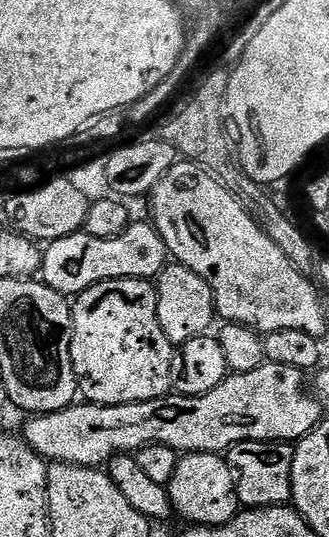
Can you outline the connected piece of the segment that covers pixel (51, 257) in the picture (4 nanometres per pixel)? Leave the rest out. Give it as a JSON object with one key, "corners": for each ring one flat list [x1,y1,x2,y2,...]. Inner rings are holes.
{"corners":[[130,222,129,228,119,233,119,237,104,239,78,233,56,239,44,248,41,256,40,282,63,296,76,297,108,279,156,280,167,265,165,242,153,228,152,222,144,222]]}

